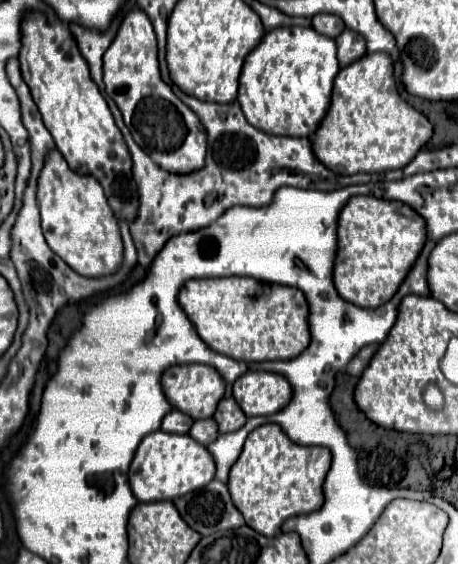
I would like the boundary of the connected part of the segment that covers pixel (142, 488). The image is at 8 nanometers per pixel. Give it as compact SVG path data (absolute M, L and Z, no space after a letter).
M167 431L149 433L141 441L129 469L133 495L141 503L177 499L189 491L205 487L213 479L215 479L215 459L207 451L207 447L197 443L191 435L179 435L179 433L167 433Z

